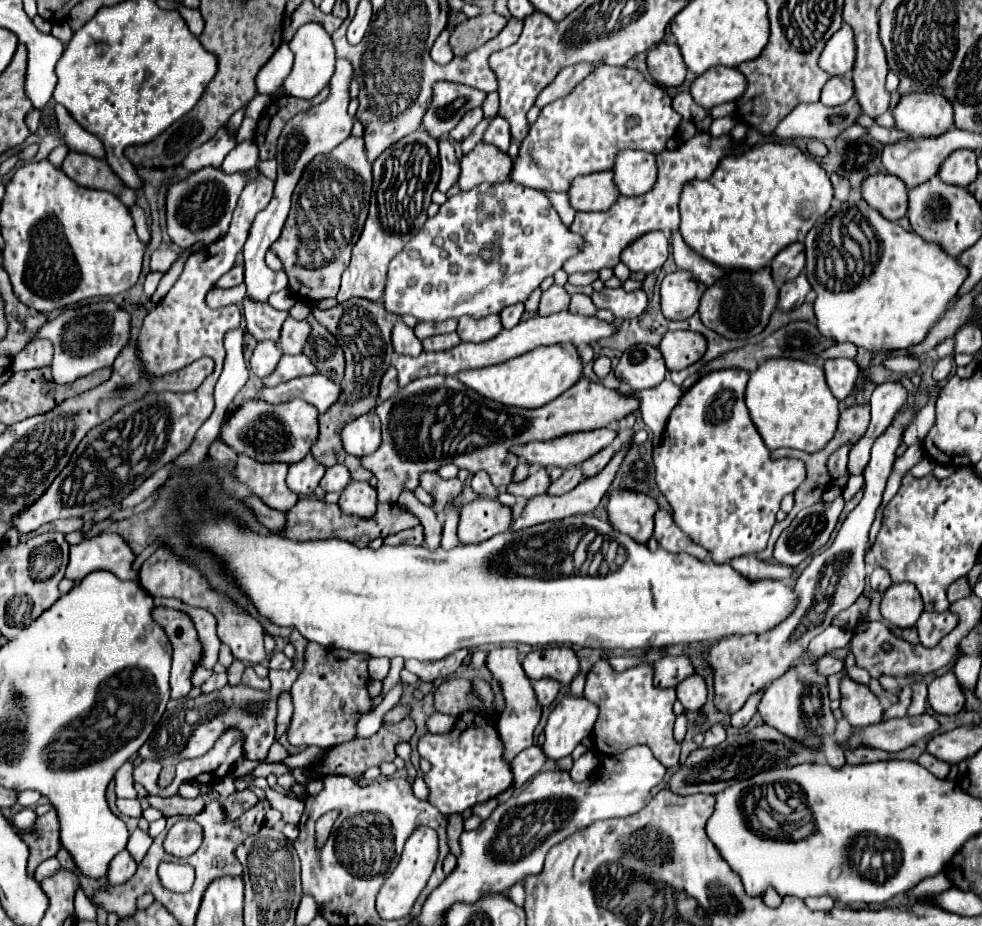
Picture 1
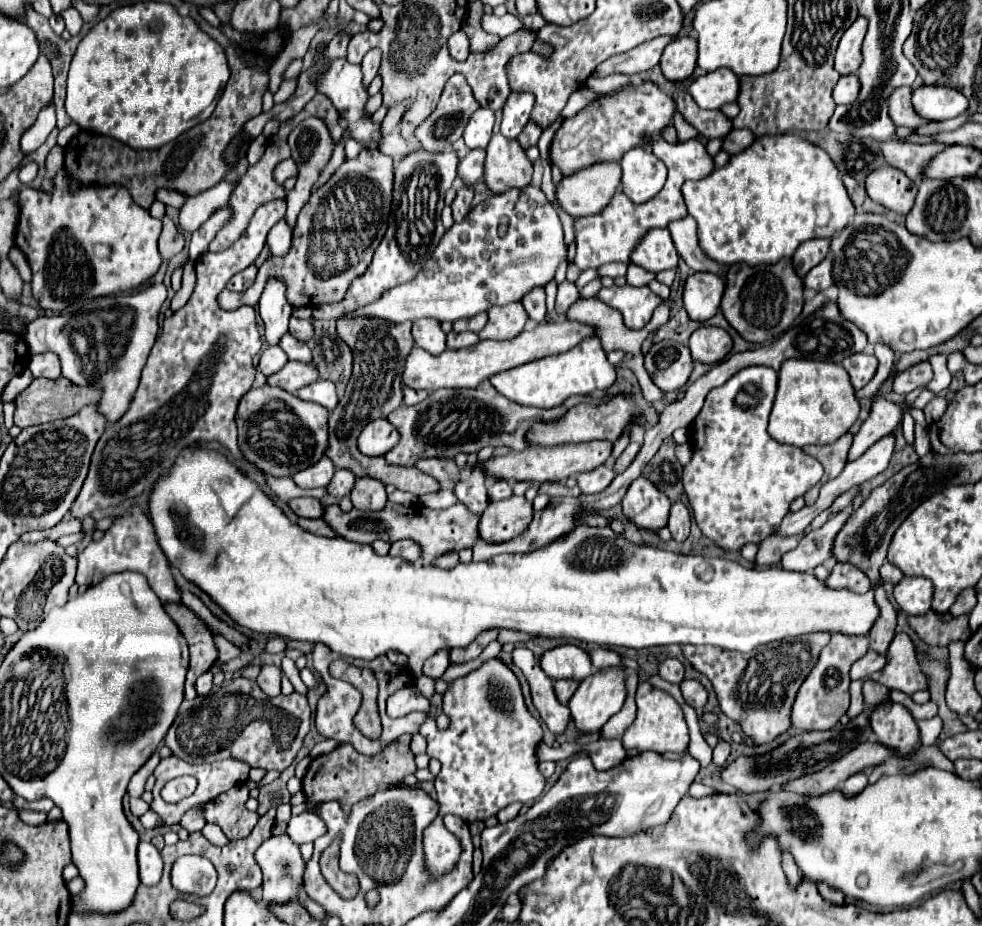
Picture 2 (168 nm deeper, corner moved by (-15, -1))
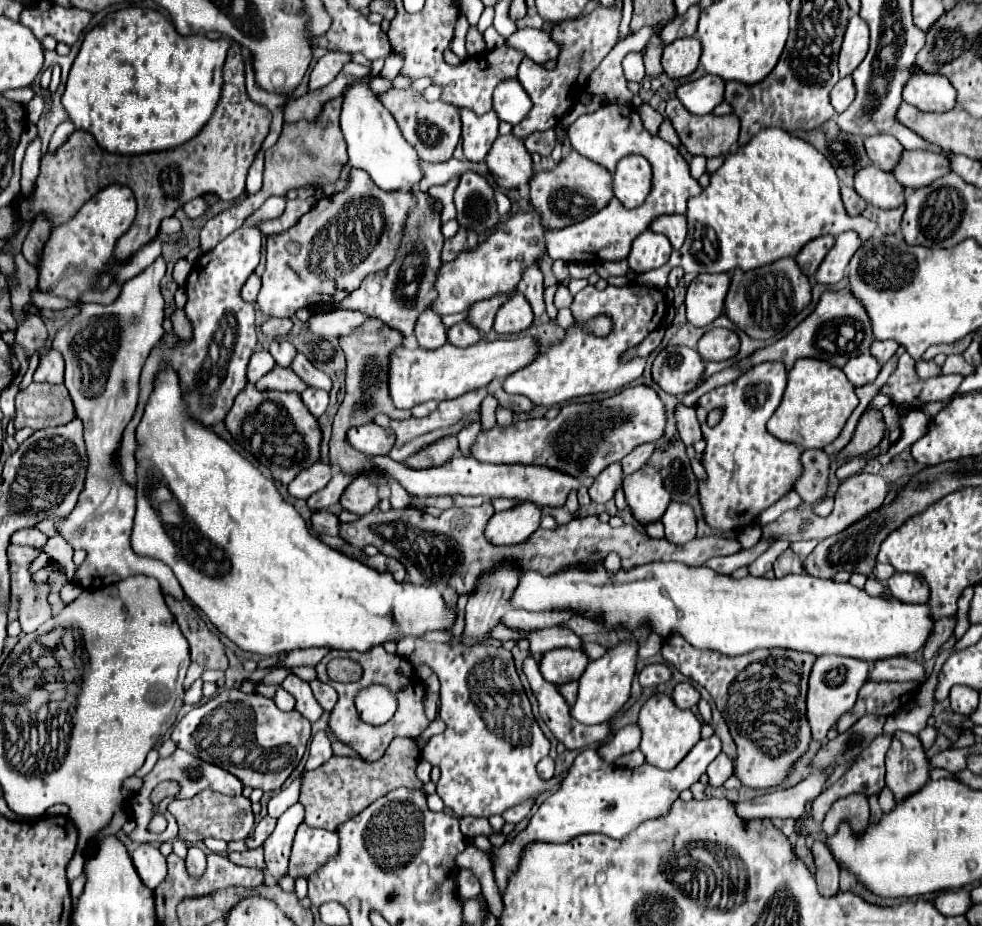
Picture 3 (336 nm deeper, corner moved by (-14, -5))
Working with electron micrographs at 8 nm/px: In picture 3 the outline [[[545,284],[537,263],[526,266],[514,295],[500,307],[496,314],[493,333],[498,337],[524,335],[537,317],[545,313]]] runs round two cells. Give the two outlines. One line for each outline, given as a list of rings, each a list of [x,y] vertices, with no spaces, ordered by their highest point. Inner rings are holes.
[[[537,263],[526,266],[522,273],[522,278],[517,285],[515,292],[522,293],[530,302],[535,318],[545,313],[544,292],[542,270]]]
[[[514,292],[514,295],[498,310],[493,333],[498,337],[517,337],[524,335],[535,323],[536,318],[530,302],[522,293]]]

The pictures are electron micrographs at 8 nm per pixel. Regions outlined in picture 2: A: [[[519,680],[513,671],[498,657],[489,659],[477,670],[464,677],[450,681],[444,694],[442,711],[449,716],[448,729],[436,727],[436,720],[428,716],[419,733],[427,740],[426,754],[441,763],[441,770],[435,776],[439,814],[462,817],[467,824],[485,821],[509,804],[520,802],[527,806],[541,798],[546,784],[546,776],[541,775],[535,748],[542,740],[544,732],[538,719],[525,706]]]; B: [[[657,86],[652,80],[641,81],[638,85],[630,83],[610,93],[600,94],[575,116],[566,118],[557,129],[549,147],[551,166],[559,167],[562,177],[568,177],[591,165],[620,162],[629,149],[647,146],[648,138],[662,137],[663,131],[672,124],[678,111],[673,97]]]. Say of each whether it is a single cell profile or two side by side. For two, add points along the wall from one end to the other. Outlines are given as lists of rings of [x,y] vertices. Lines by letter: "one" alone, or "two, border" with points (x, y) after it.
A: one
B: one

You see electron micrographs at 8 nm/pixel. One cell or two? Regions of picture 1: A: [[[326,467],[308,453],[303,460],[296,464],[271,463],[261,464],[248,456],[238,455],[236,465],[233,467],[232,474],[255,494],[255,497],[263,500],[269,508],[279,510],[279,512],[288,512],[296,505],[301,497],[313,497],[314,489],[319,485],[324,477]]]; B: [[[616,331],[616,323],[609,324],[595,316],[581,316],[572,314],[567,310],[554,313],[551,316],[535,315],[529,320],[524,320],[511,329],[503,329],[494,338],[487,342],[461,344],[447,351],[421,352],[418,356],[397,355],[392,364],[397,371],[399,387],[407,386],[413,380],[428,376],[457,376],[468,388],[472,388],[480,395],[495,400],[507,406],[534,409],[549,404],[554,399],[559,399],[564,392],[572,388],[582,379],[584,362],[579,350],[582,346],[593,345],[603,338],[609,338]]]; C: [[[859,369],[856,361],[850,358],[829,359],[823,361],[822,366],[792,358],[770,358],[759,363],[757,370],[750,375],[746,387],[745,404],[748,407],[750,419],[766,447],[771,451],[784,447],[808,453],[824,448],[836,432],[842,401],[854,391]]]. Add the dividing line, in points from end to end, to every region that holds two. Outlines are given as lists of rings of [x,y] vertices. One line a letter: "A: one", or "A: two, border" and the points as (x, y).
A: two, border (289, 465), (285, 483), (300, 497)
B: two, border (579, 348), (570, 342), (541, 345), (499, 364), (463, 369), (456, 375)
C: two, border (822, 366), (829, 390), (841, 402)

